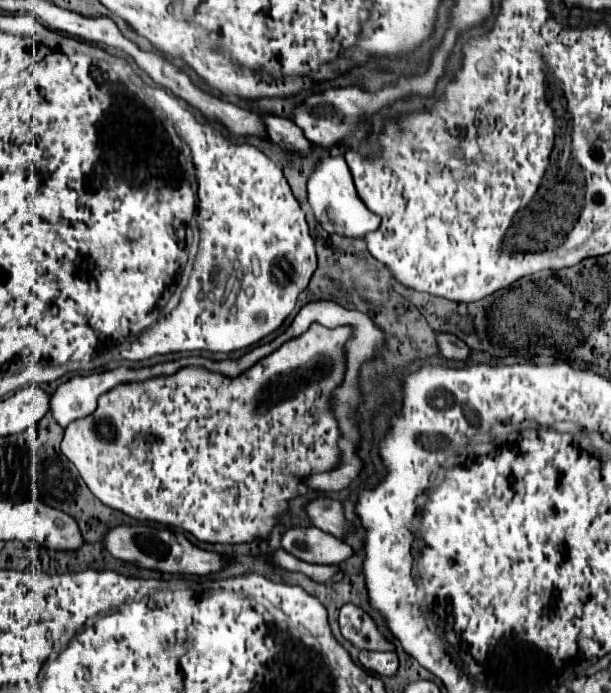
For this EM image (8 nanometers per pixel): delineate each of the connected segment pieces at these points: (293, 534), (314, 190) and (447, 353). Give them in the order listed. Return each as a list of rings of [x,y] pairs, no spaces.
[[[292,527],[282,533],[280,545],[286,553],[306,563],[336,565],[352,555],[352,549],[340,539],[318,531],[316,527]]]
[[[322,157],[314,163],[312,173],[306,181],[308,191],[308,205],[314,211],[314,219],[328,229],[330,233],[340,233],[342,237],[364,237],[366,233],[372,233],[378,229],[380,219],[366,209],[366,205],[358,199],[350,169],[344,161],[344,157]]]
[[[438,333],[436,335],[436,345],[440,349],[440,355],[446,357],[446,359],[456,359],[456,361],[462,361],[468,357],[468,349],[466,345],[456,339],[454,335],[446,335],[446,333]]]

